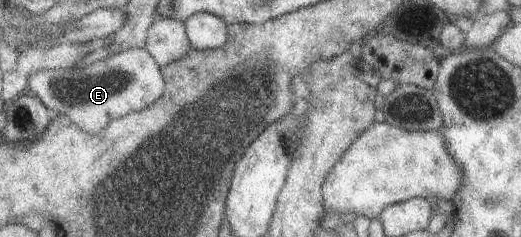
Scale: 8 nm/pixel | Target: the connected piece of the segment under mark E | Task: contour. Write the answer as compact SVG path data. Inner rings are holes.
M130 48L107 54L80 70L41 69L29 74L24 93L36 96L43 106L67 117L87 134L101 132L109 122L155 102L163 92L164 80L158 64L147 51Z

